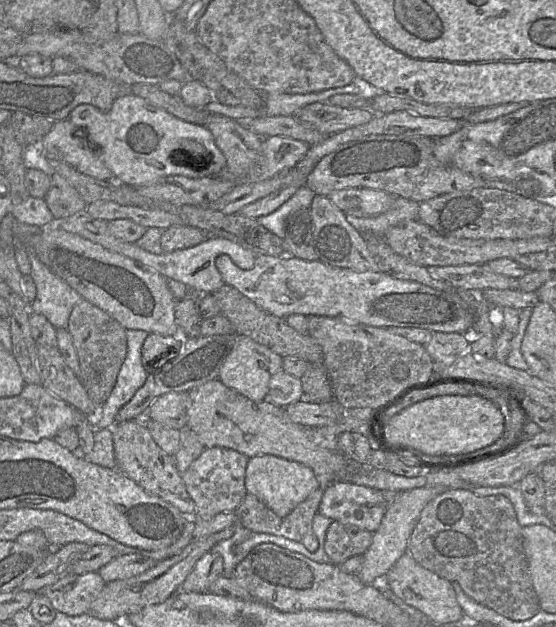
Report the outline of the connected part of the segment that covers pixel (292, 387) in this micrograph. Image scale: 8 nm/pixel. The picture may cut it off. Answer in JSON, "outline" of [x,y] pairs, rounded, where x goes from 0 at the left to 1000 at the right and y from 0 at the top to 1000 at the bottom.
{"outline":[[[509,589],[487,601],[478,638],[513,651],[545,635],[543,611],[538,603],[514,595]]]}

